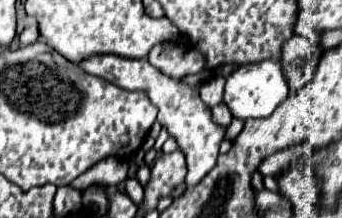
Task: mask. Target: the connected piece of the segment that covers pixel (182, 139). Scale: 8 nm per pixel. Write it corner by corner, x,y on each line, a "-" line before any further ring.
96,55
82,61
80,67
86,73
100,77
120,89
148,93
150,101
158,107
158,123
170,133
170,137
176,139
178,149
186,157
186,167
188,167
186,187
194,187
216,165
218,149
224,139
224,129
212,123
210,107
202,103
202,99
196,93
196,87
186,85
182,79
172,79
160,73
156,67
148,63
148,59
122,59
116,55

